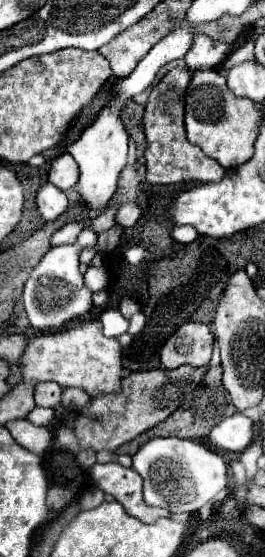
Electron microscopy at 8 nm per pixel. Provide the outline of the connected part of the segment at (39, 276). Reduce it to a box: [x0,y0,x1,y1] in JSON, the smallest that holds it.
[22,230,96,330]

